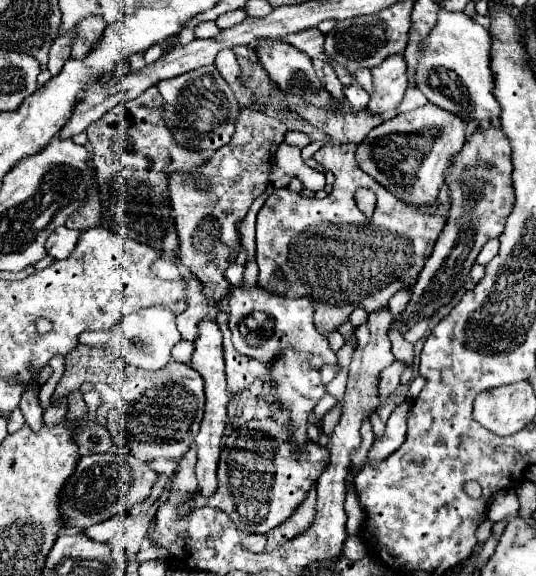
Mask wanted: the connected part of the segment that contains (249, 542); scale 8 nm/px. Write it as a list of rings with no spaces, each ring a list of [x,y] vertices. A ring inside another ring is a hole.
[[[247,534],[243,538],[243,546],[251,552],[263,552],[265,548],[265,536],[263,534]]]

